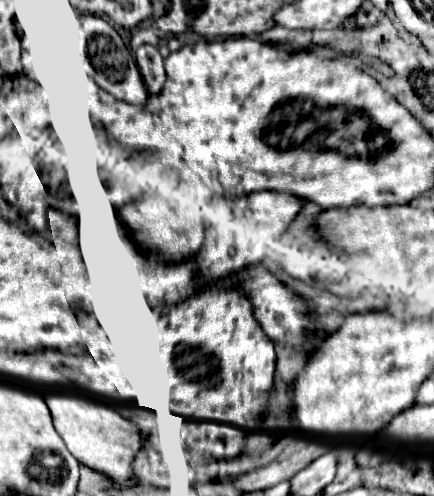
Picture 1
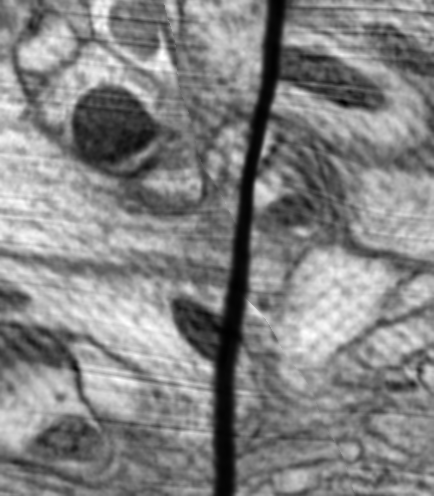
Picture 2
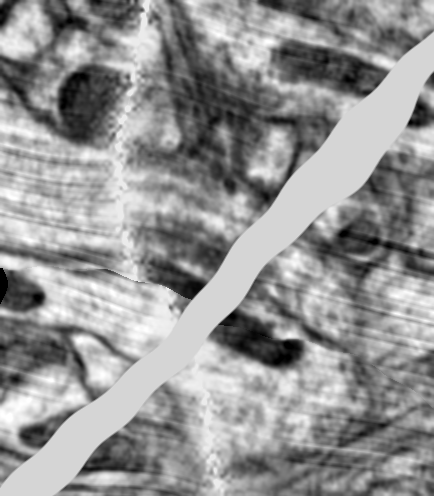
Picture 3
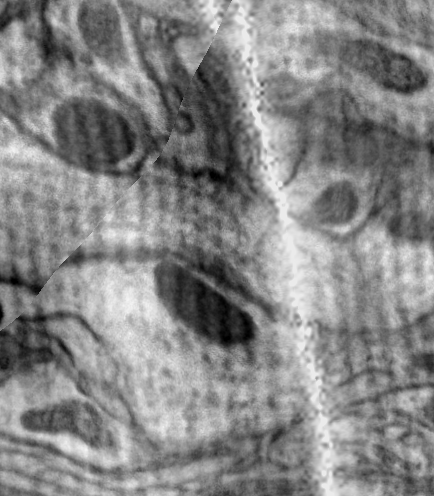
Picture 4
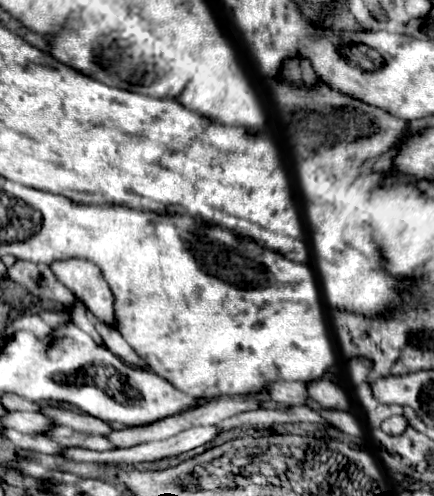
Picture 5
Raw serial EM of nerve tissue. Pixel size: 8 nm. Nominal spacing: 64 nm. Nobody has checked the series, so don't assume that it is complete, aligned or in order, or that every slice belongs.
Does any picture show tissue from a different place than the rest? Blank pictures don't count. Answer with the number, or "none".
none

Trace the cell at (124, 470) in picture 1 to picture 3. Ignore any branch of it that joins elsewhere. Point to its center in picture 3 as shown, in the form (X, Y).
(107, 371)

